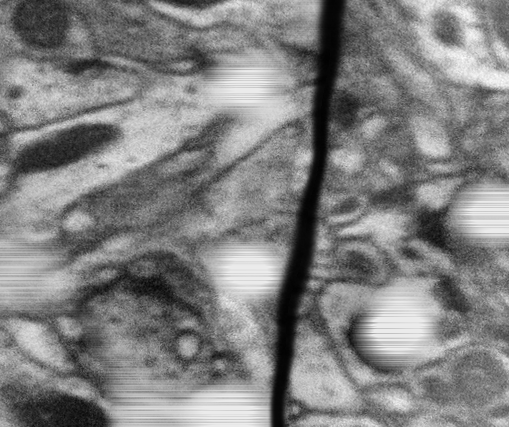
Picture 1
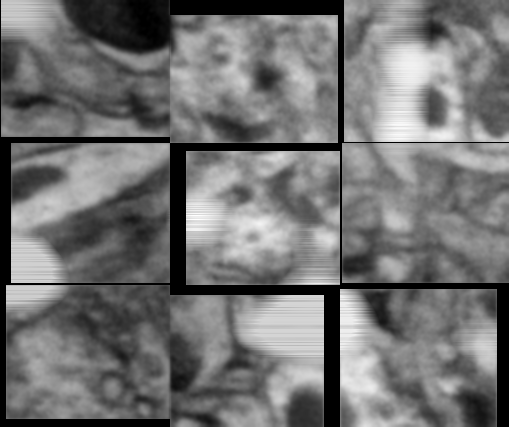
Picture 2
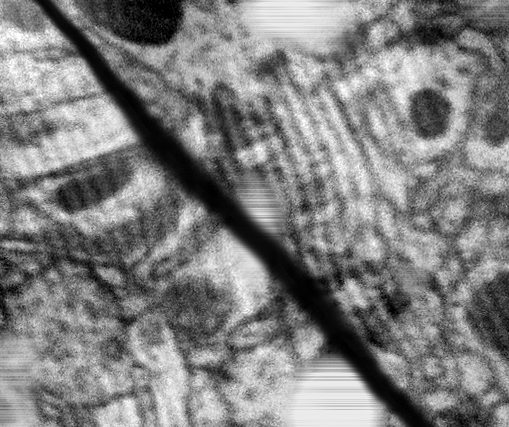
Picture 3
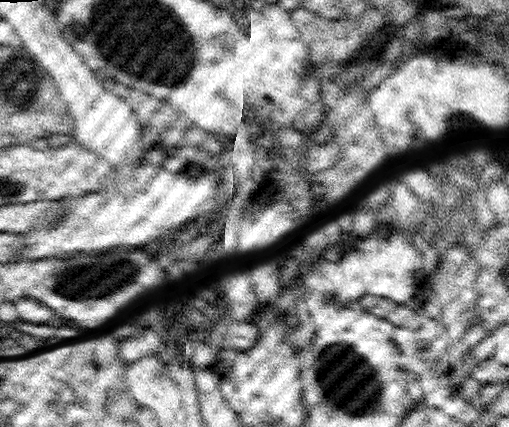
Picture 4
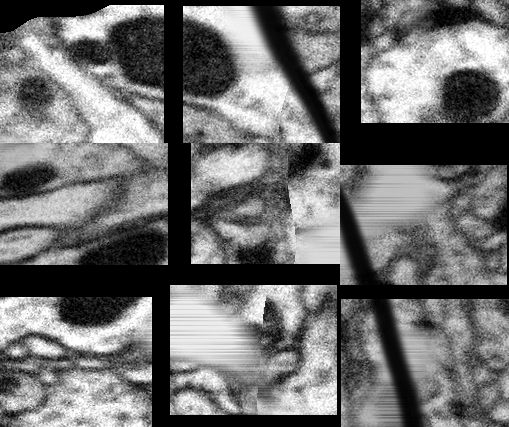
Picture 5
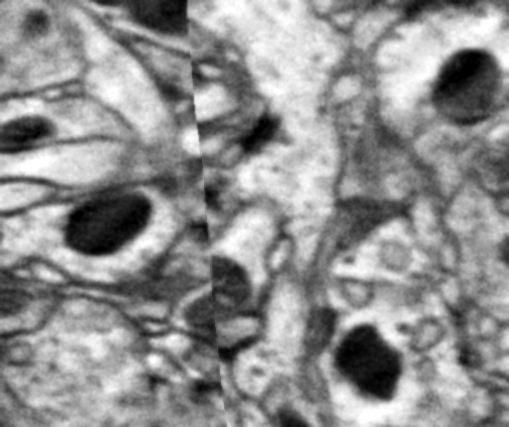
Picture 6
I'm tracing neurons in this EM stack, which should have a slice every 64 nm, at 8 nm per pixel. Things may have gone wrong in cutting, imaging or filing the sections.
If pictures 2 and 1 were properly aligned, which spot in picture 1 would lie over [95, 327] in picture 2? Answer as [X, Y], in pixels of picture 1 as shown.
[170, 286]

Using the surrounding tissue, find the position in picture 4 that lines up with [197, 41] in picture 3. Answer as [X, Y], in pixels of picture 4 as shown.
[219, 80]

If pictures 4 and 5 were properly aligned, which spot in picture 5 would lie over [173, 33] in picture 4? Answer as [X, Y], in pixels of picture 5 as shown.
[220, 49]

